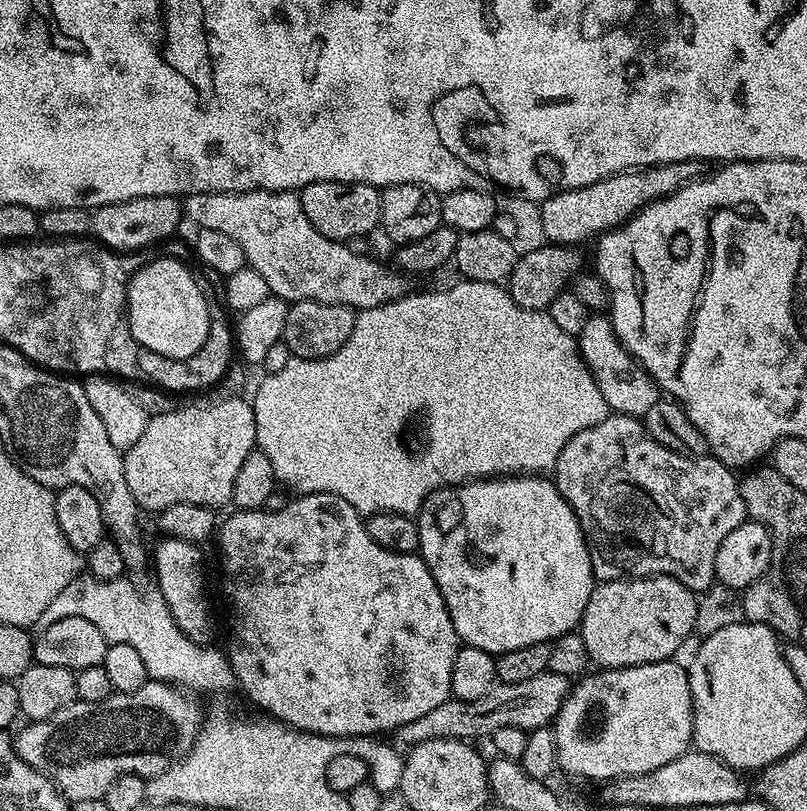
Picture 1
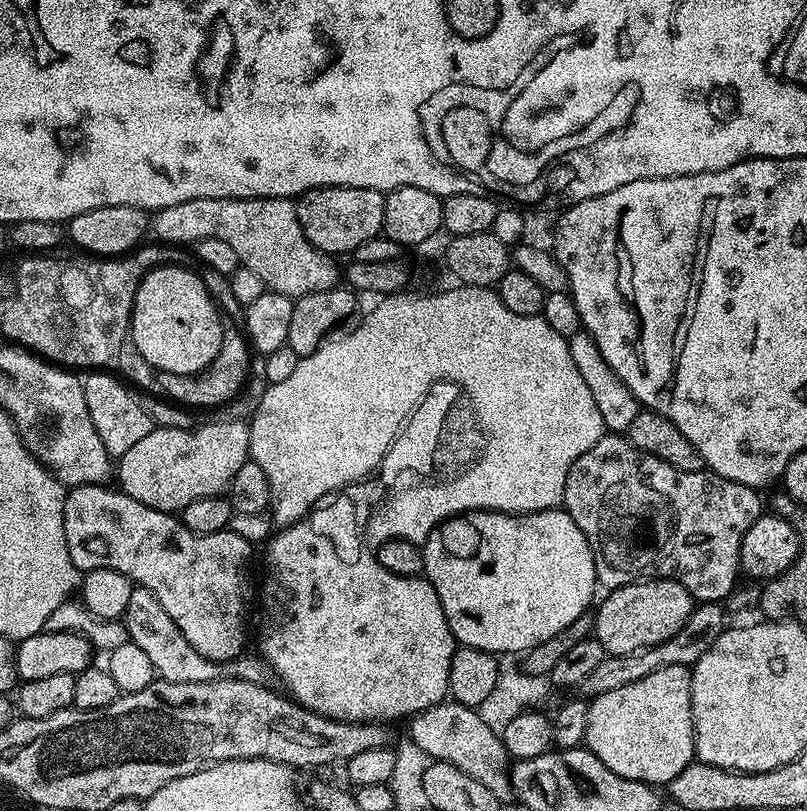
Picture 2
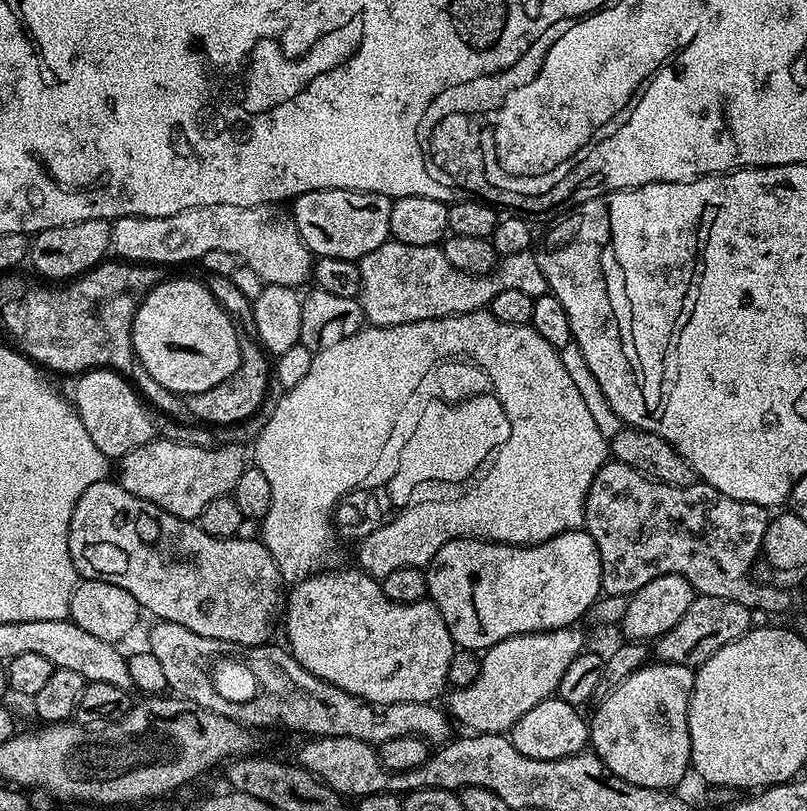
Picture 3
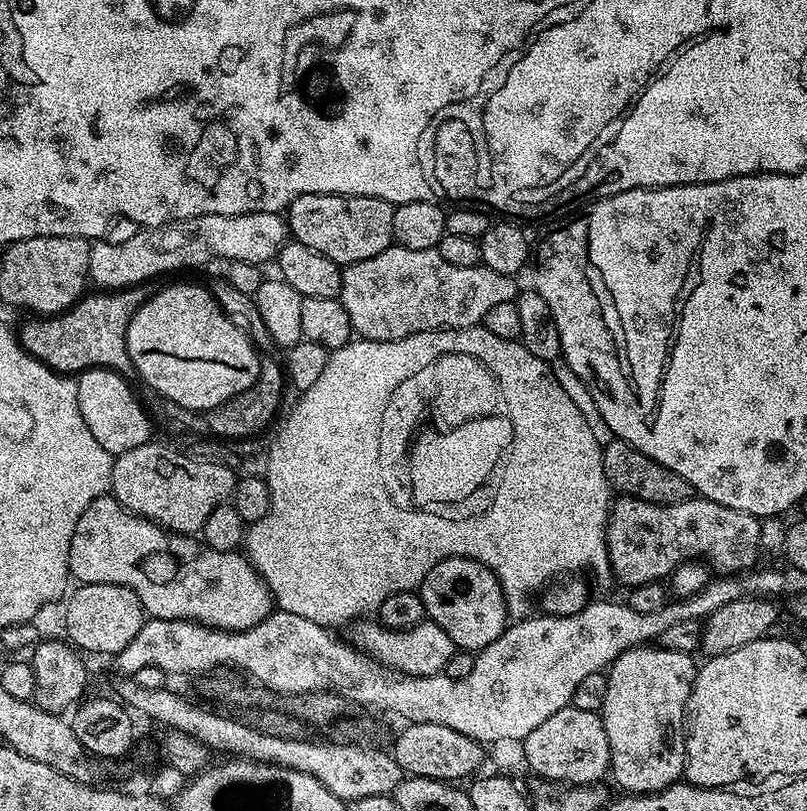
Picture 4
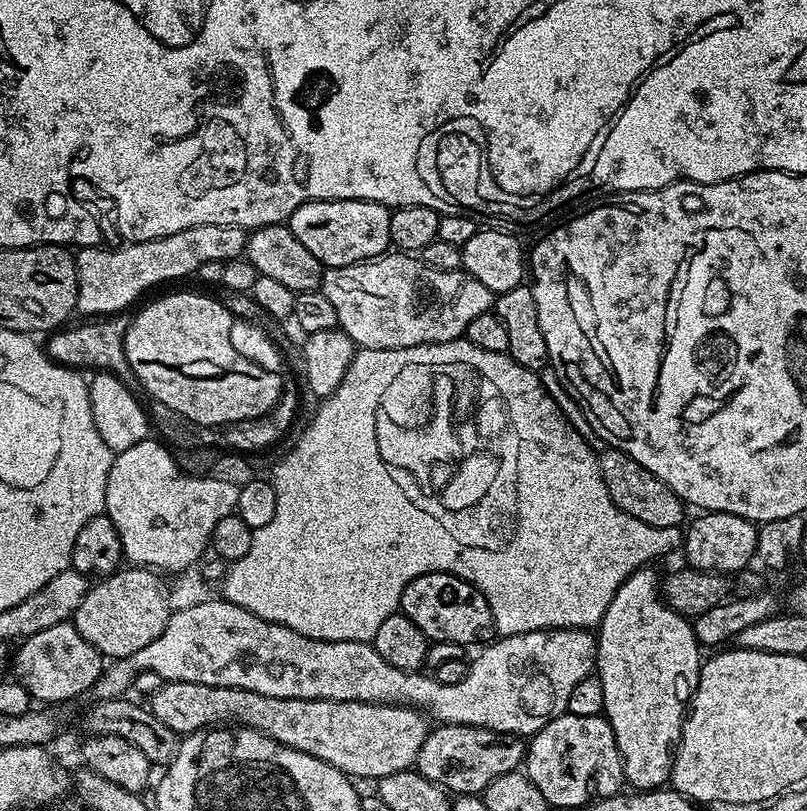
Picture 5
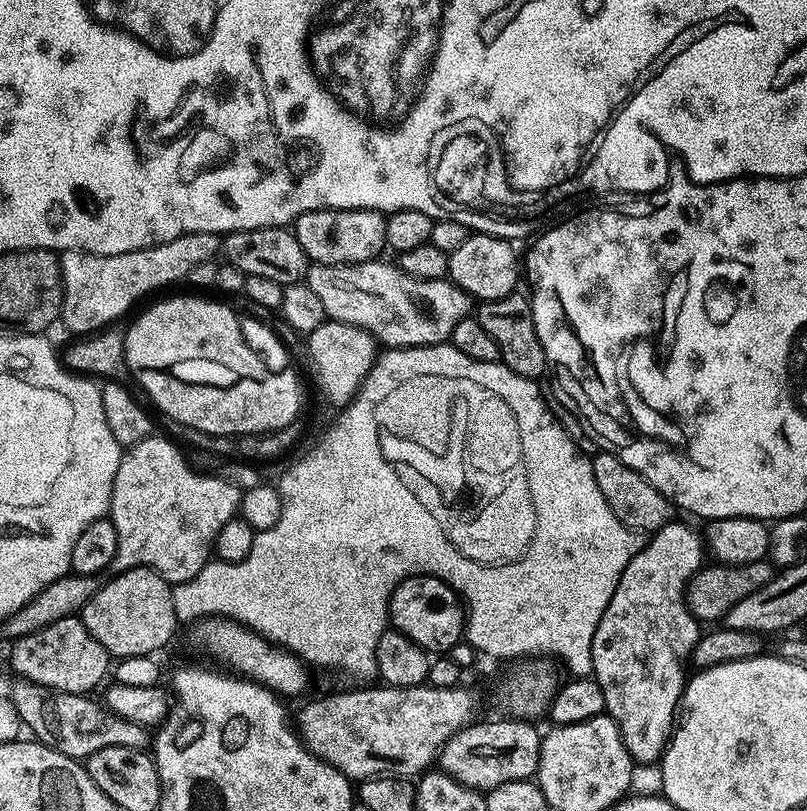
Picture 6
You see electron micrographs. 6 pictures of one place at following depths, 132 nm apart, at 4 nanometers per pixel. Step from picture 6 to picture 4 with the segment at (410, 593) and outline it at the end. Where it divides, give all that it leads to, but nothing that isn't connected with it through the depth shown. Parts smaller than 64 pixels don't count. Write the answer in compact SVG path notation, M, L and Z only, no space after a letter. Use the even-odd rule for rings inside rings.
M451 556L438 562L420 583L418 595L424 603L425 617L442 626L457 649L473 654L500 637L510 620L498 578L482 562L470 558Z

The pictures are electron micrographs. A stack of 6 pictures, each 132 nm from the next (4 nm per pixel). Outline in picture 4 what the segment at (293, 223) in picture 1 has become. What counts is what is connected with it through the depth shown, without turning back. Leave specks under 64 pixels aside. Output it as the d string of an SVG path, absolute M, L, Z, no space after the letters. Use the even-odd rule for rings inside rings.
M251 212L227 216L226 214L206 214L185 220L175 220L173 224L163 224L161 228L136 230L133 236L111 244L108 238L100 238L92 244L88 274L91 283L100 290L115 290L143 285L144 280L152 280L159 272L176 272L179 268L203 269L210 258L226 258L238 262L267 265L275 261L280 247L289 239L290 233L285 217L279 212Z

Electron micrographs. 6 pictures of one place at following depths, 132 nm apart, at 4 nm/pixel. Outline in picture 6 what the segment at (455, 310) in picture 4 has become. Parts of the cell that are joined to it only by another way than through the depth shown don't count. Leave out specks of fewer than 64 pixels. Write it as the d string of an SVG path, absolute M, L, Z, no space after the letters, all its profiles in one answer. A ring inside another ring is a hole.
M383 259L367 260L365 264L313 264L308 265L306 283L322 302L325 317L350 326L358 326L376 337L381 345L388 348L418 348L425 344L443 344L451 341L454 326L469 315L470 297L456 284L442 280L415 280L401 271L395 264L383 264Z

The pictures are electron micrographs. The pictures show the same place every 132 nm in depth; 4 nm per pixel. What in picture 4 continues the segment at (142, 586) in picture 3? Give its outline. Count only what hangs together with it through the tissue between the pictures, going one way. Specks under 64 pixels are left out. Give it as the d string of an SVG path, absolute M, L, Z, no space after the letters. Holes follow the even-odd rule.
M105 494L94 502L90 502L90 506L86 506L85 512L82 513L82 518L78 518L78 526L74 526L74 538L70 538L68 571L71 579L80 584L117 584L134 590L134 594L138 594L138 598L142 602L145 613L153 620L193 620L196 624L207 625L208 628L223 628L226 632L241 632L242 630L250 630L250 626L258 626L258 622L265 620L274 610L274 601L270 590L247 555L241 554L239 551L214 550L209 544L205 544L203 539L192 534L169 532L167 528L160 527L153 520L147 520L145 516L139 516L126 510L126 506L118 503L115 496L111 494Z

